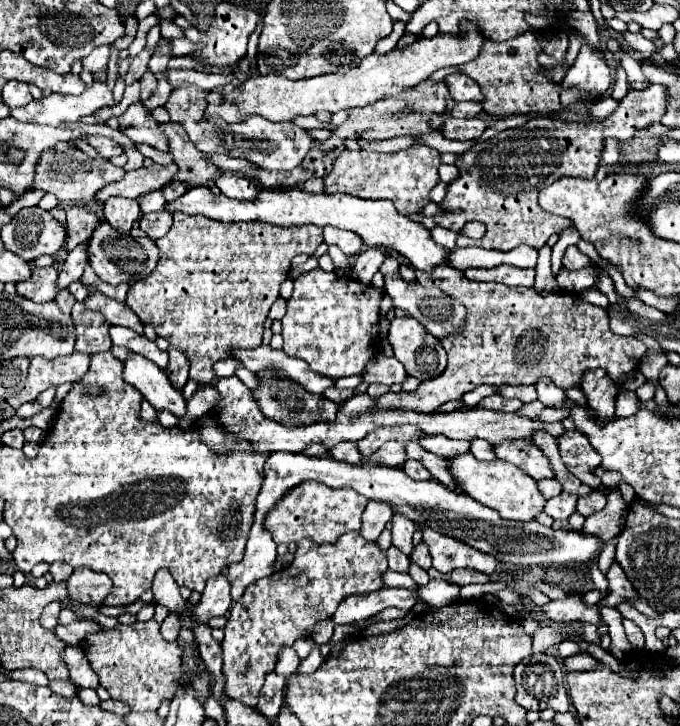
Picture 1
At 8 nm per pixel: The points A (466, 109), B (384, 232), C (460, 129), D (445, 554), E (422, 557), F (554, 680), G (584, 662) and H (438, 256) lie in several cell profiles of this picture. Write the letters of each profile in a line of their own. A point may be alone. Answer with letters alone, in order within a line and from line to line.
A
B H
C
D
E
F
G

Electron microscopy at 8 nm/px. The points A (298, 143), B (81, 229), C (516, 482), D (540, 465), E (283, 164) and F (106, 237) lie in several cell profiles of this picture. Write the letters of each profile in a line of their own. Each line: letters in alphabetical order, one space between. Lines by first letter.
A E
B
C
D
F

